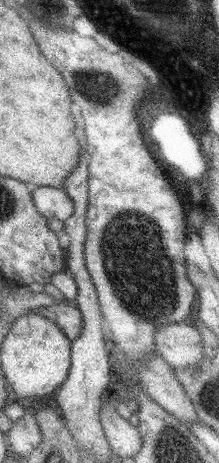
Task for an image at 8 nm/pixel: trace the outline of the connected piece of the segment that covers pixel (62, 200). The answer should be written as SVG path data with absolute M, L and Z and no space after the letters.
M33 187L32 194L36 210L45 218L57 218L64 221L75 212L73 201L62 188Z

